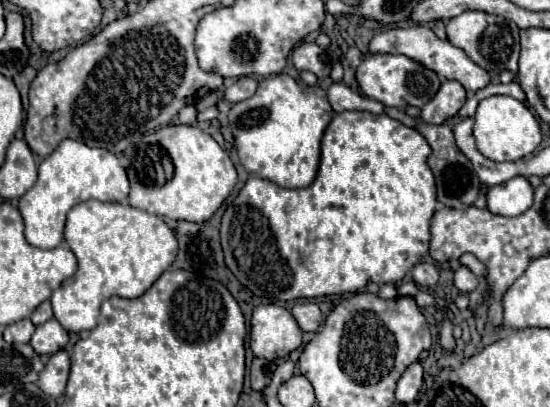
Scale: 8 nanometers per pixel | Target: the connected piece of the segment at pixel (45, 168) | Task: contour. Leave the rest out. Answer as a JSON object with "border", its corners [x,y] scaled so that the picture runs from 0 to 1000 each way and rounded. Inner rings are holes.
{"border":[[[115,342],[107,361],[71,405],[67,450],[35,489],[35,518],[45,543],[45,582],[56,602],[96,612],[115,597],[115,563],[122,523],[158,494],[209,494],[227,499],[235,479],[231,425],[216,391],[187,361],[158,361],[136,342]]]}

